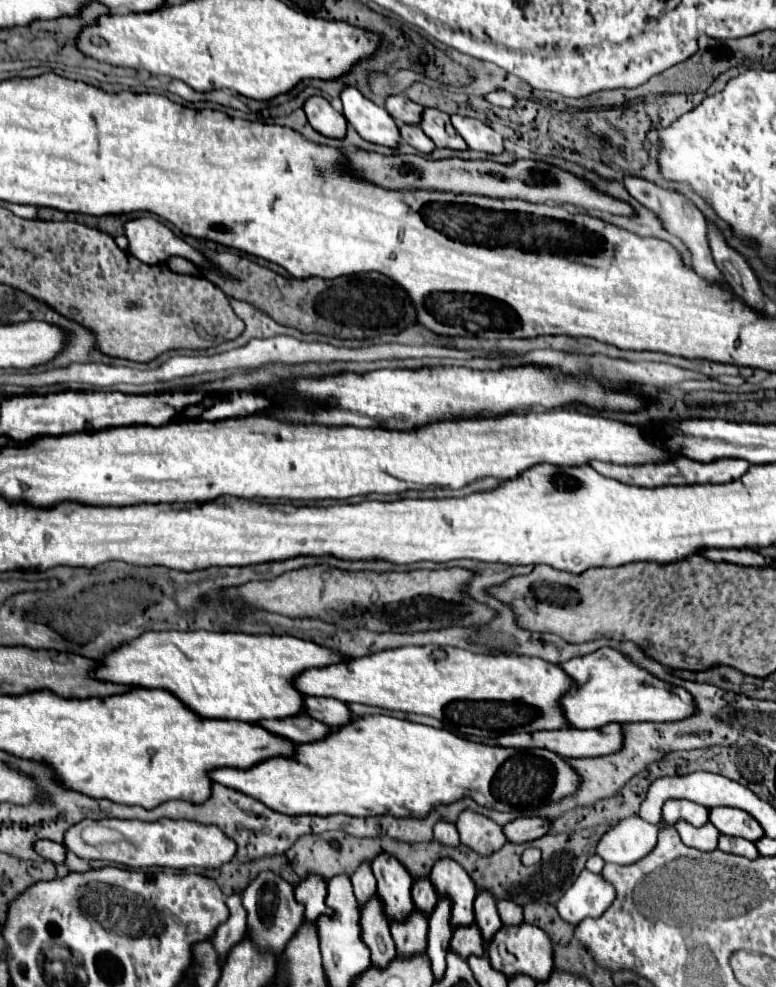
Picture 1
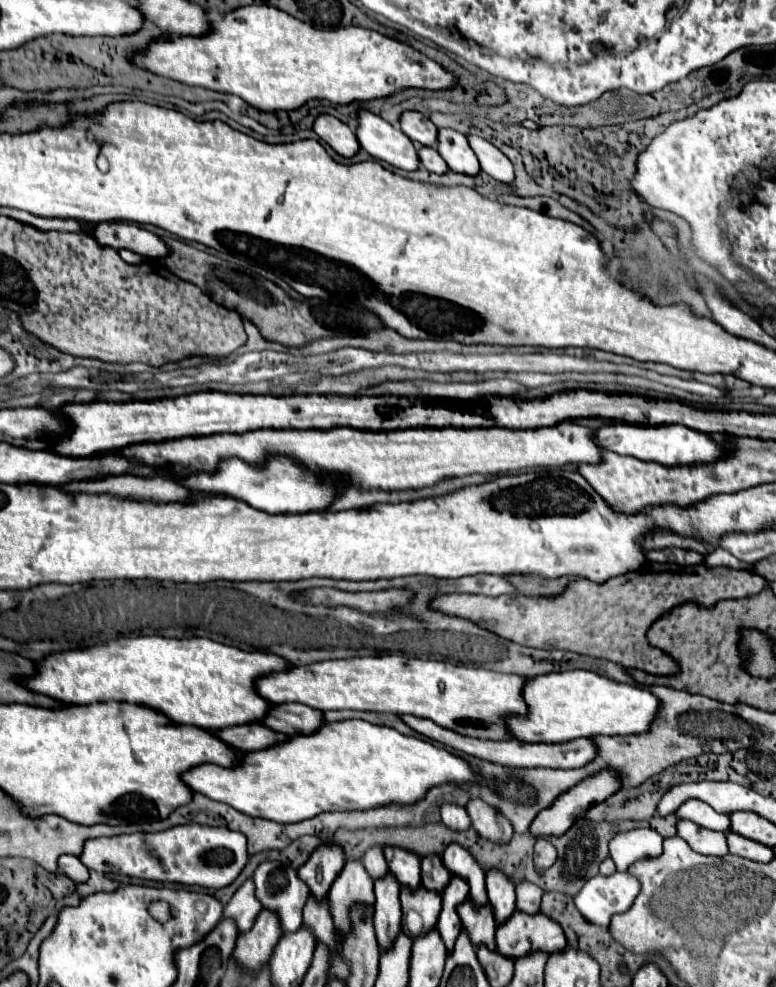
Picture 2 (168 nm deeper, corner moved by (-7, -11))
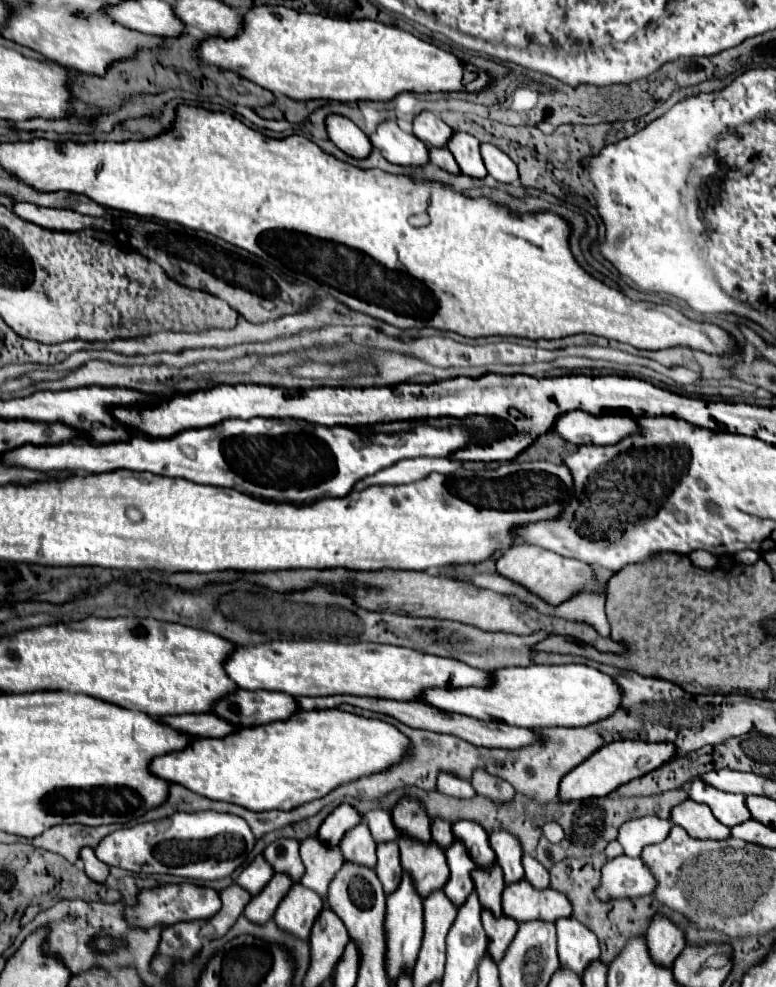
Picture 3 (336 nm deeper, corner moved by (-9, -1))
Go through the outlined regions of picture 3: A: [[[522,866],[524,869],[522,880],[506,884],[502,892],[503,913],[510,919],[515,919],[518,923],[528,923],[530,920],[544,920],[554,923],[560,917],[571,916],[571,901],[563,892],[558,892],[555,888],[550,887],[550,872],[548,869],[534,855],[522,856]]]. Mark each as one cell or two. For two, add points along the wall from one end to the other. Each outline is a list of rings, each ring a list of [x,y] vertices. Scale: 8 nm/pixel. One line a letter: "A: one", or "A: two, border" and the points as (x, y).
A: two, border (523, 877), (535, 887), (549, 887)

